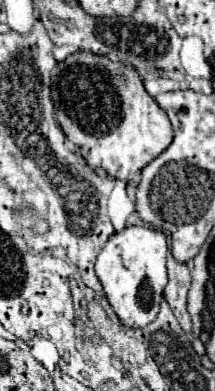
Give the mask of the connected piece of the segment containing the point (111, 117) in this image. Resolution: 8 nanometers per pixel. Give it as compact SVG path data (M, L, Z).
M73 52L59 62L57 92L59 100L55 118L67 140L75 144L77 154L81 154L87 166L93 170L105 170L109 176L121 182L139 182L143 166L153 162L171 144L171 122L159 104L145 92L143 82L133 66L123 66L121 62L111 62L107 56L97 56L91 52Z

